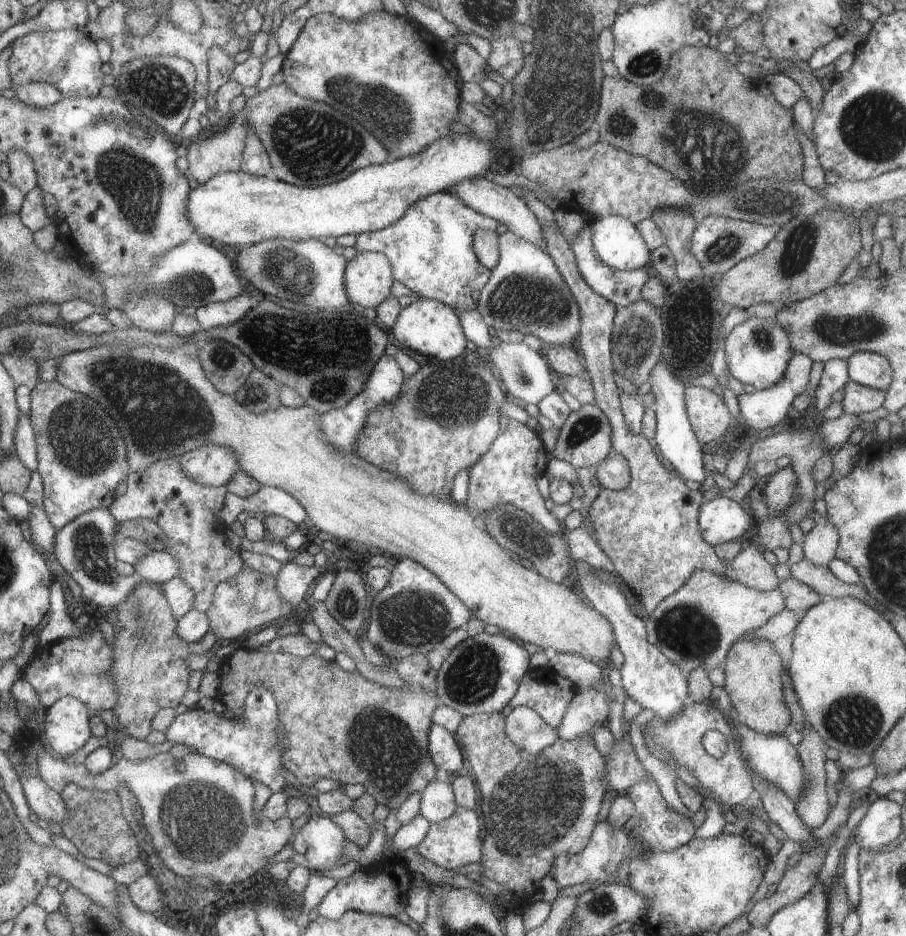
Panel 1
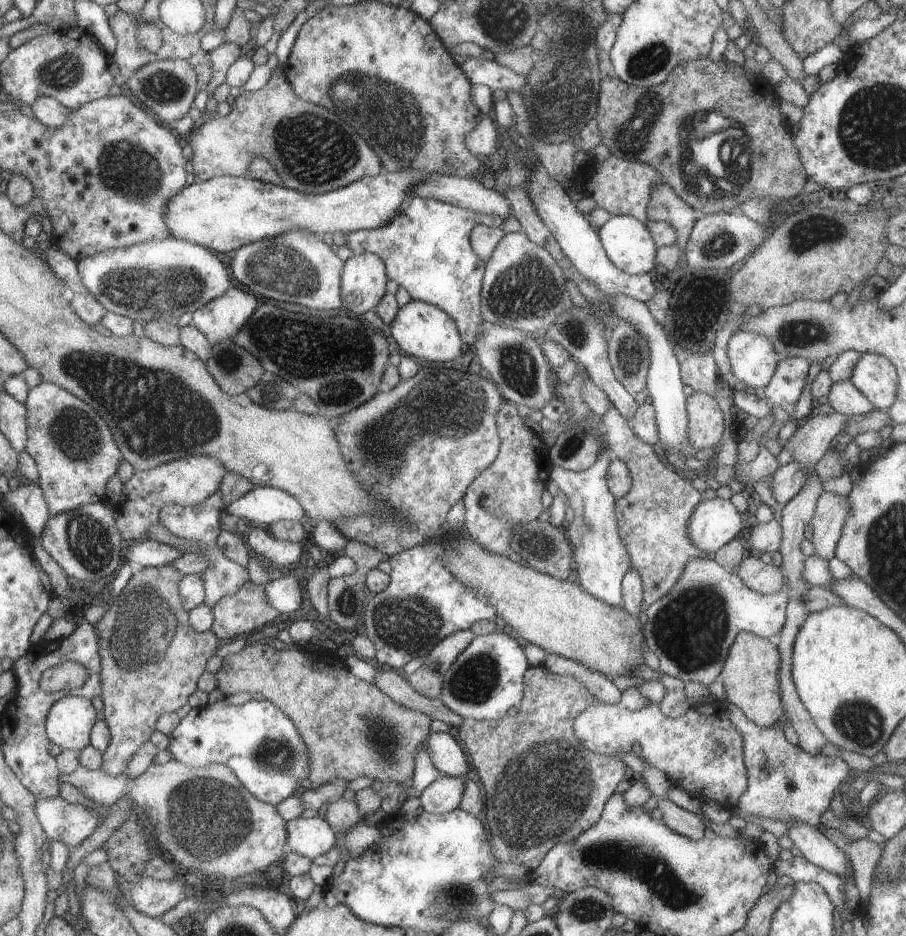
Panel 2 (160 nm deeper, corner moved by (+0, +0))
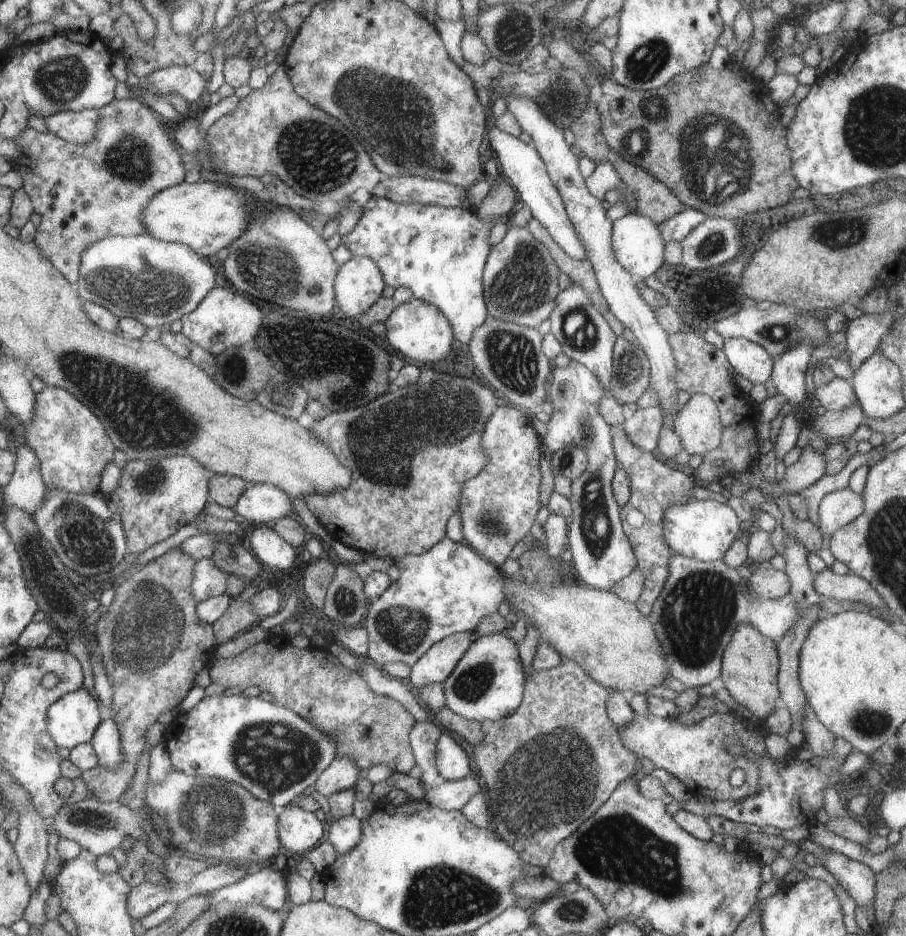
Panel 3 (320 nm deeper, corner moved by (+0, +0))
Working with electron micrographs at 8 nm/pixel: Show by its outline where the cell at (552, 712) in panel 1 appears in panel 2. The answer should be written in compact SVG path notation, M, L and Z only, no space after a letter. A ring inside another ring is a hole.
M544 664L524 673L524 704L512 716L500 720L463 719L458 728L468 760L476 768L477 781L486 790L483 817L488 821L492 846L500 862L517 862L533 871L556 843L575 843L576 838L600 820L604 805L620 781L631 774L620 757L588 750L574 732L575 718L596 698L574 675L557 675Z

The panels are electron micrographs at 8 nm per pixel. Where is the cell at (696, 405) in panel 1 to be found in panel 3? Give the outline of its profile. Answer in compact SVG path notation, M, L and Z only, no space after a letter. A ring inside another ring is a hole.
M692 395L682 409L677 412L673 429L682 441L683 450L690 455L704 456L708 451L717 449L720 446L723 433L721 414L717 404L712 397Z

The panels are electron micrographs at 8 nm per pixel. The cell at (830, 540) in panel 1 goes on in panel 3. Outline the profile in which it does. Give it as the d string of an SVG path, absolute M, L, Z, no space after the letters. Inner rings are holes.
M848 486L824 496L819 504L818 527L826 542L840 527L856 520L862 512L862 495L852 491Z

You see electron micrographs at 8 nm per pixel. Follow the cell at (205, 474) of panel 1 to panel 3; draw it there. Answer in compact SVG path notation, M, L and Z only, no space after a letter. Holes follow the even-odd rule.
M191 456L162 457L156 460L130 459L121 470L118 486L104 496L112 512L121 516L125 535L128 537L128 552L142 554L150 546L170 538L180 527L196 519L207 506L210 494L209 482L213 472L204 468Z

